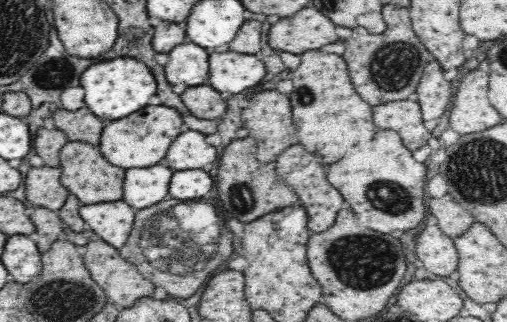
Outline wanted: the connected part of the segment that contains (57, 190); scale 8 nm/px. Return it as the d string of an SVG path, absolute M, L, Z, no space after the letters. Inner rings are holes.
M31 167L25 178L26 199L33 207L45 207L58 211L67 198L67 190L59 182L59 168Z

